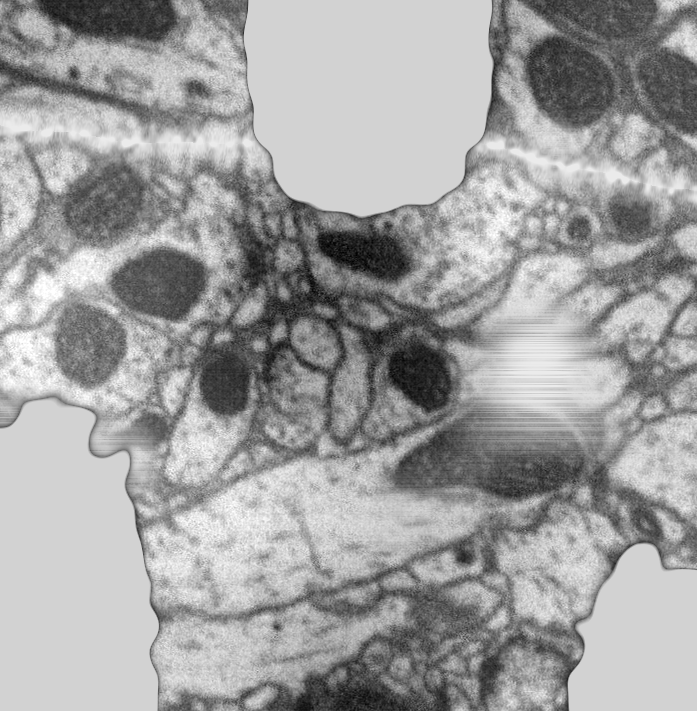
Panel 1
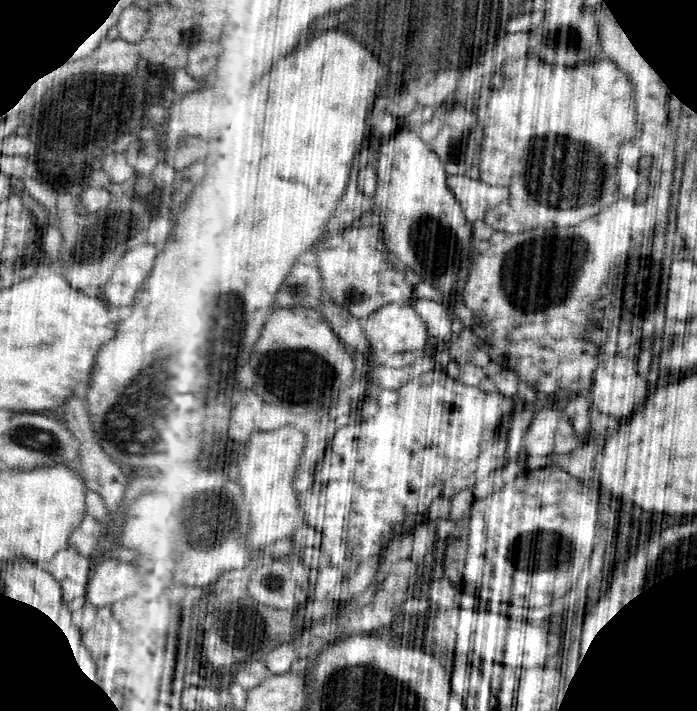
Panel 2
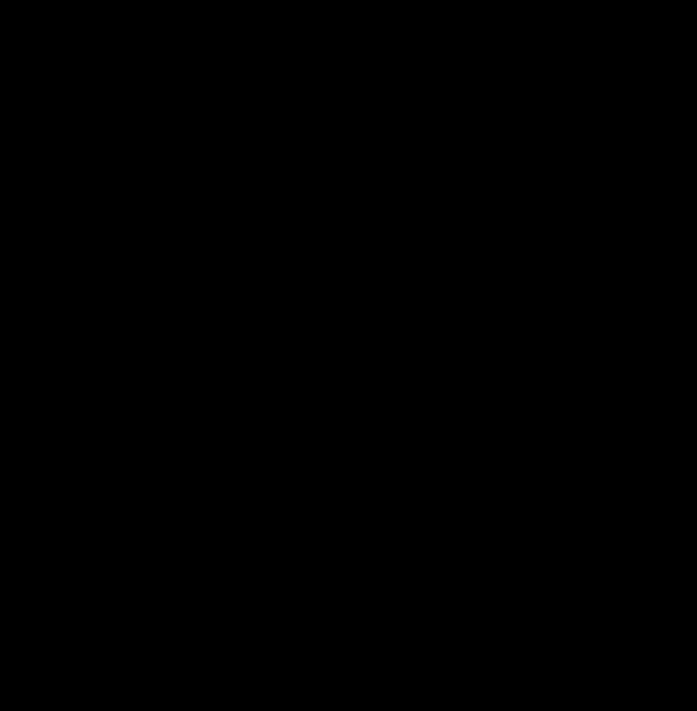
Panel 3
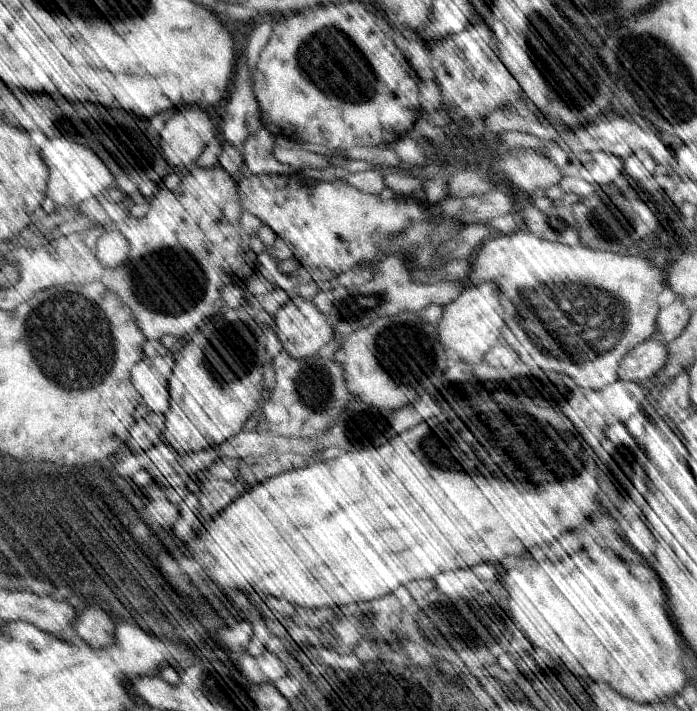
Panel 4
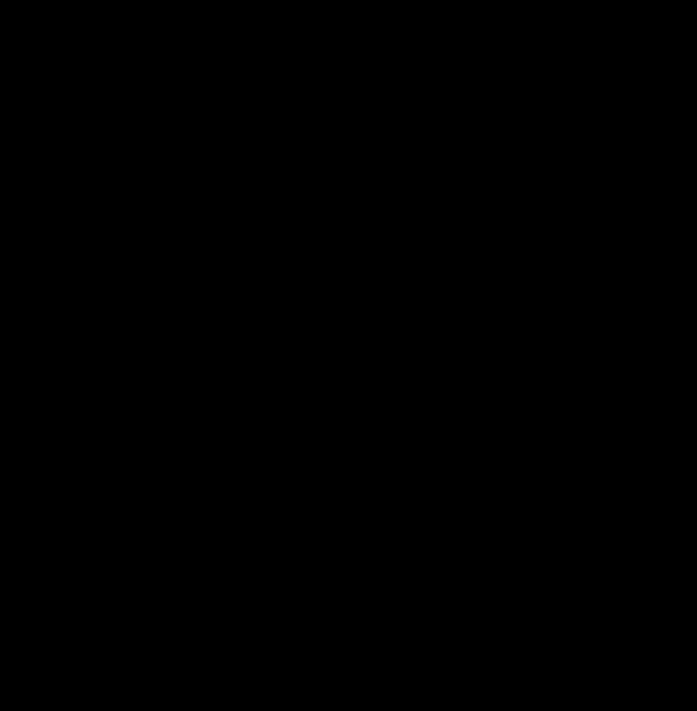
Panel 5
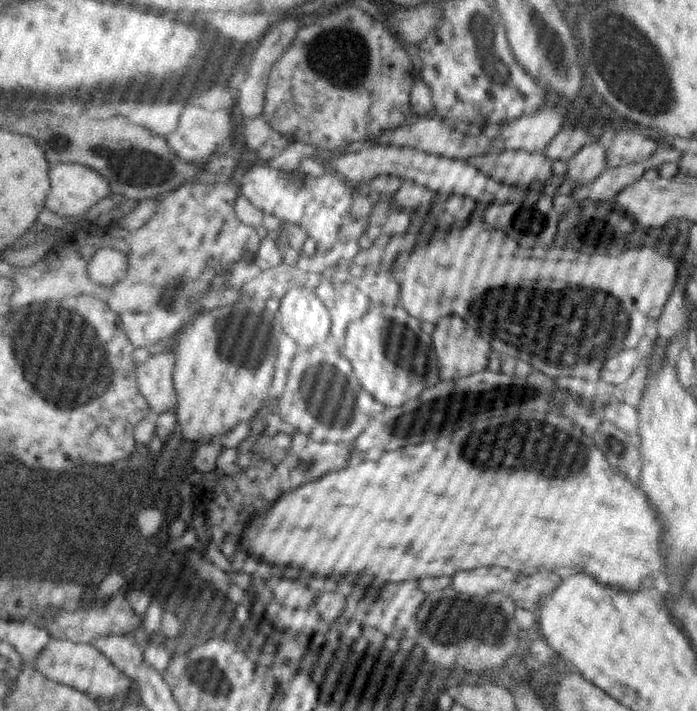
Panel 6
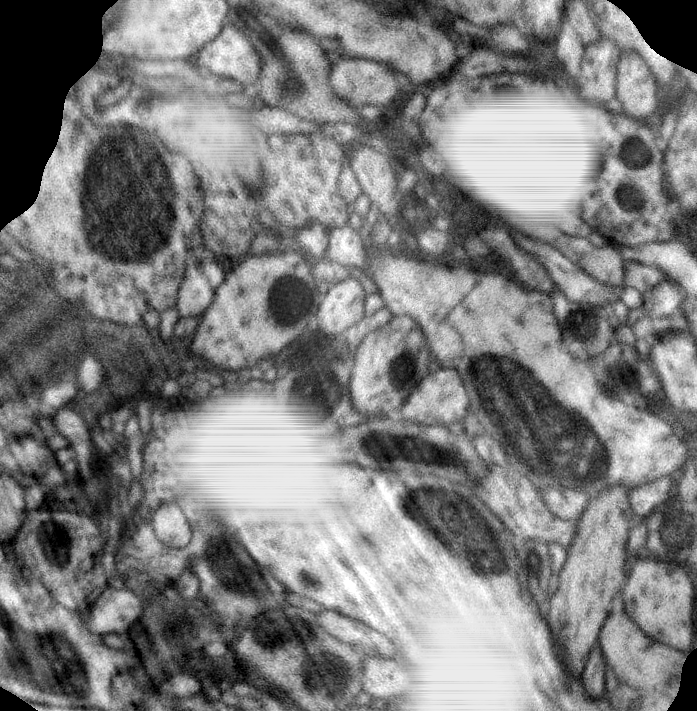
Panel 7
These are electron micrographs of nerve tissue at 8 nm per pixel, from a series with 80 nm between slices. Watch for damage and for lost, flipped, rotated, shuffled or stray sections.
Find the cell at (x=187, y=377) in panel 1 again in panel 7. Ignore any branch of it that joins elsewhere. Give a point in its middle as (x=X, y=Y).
(x=198, y=288)

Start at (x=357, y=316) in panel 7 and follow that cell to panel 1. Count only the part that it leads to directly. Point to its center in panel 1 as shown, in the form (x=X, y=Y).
(x=315, y=341)

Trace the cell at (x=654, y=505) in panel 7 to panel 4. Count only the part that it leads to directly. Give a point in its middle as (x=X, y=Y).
(x=672, y=321)

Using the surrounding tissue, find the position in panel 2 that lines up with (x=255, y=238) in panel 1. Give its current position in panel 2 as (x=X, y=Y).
(x=505, y=364)

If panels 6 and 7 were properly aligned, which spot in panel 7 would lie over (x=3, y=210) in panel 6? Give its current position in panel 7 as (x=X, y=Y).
(x=158, y=29)

